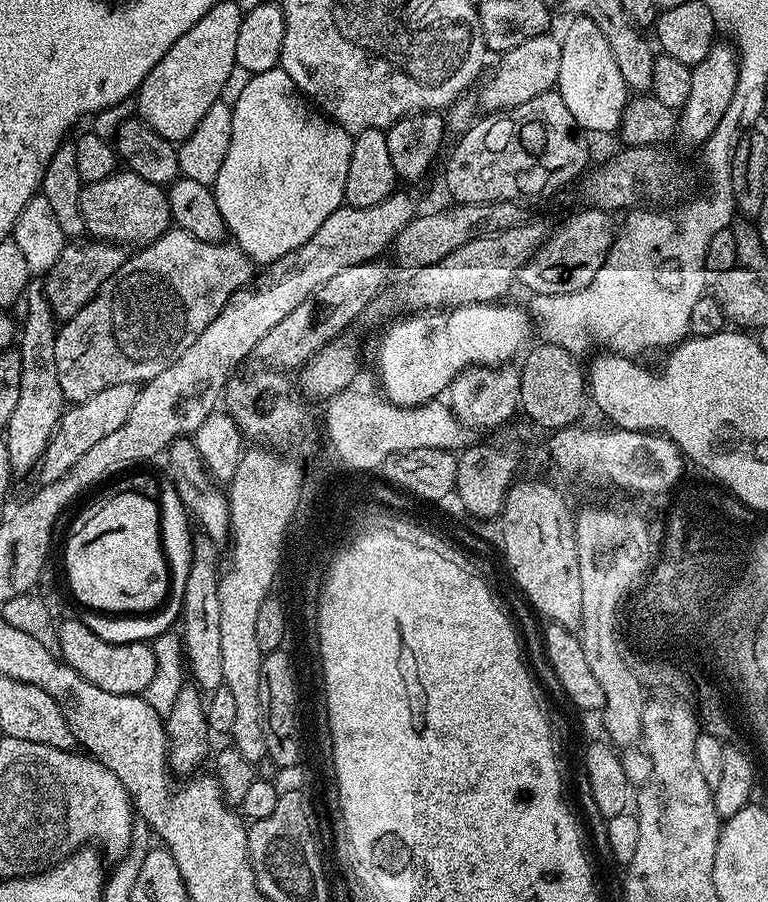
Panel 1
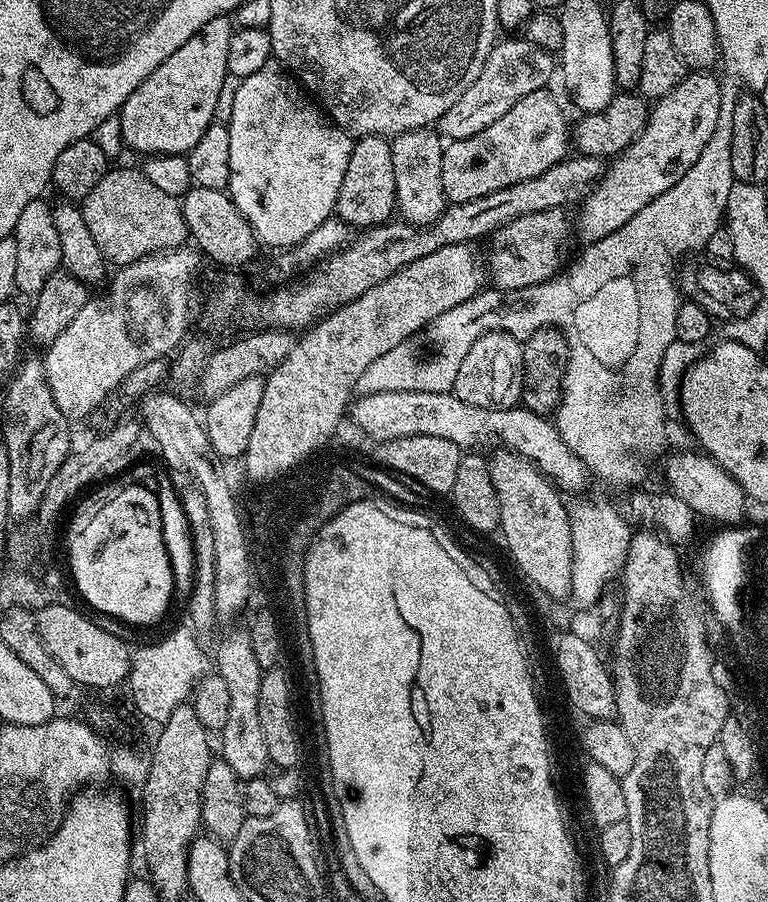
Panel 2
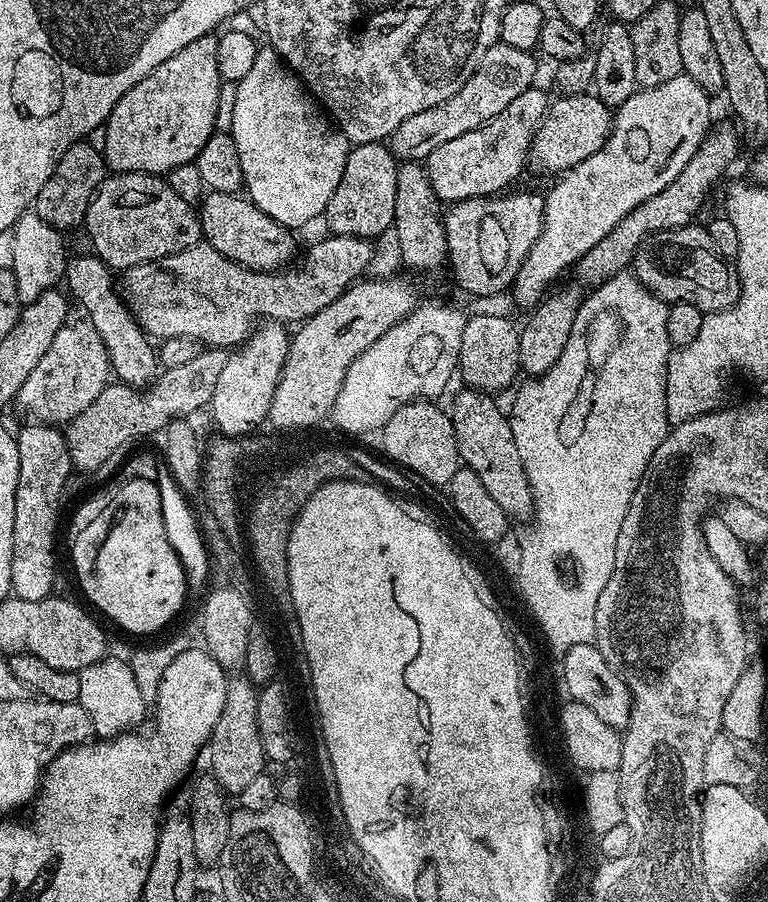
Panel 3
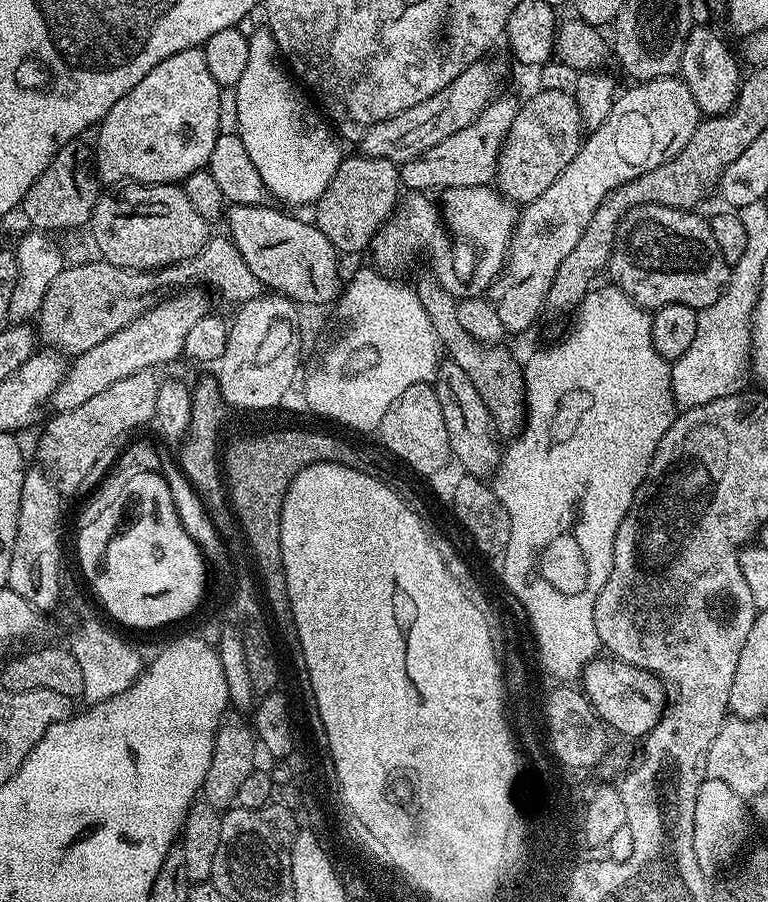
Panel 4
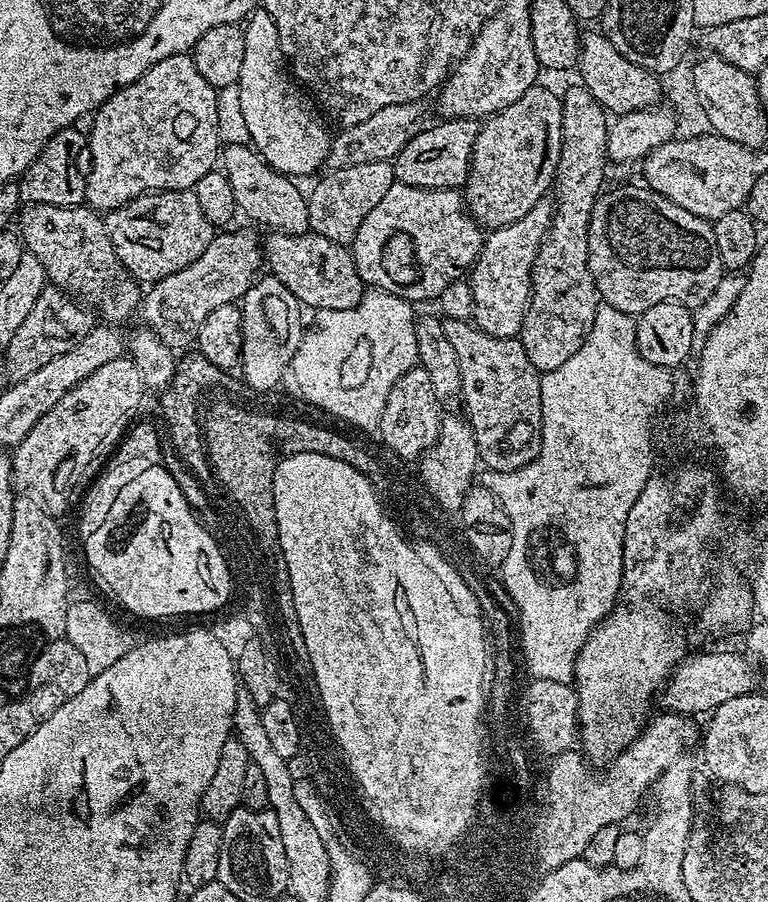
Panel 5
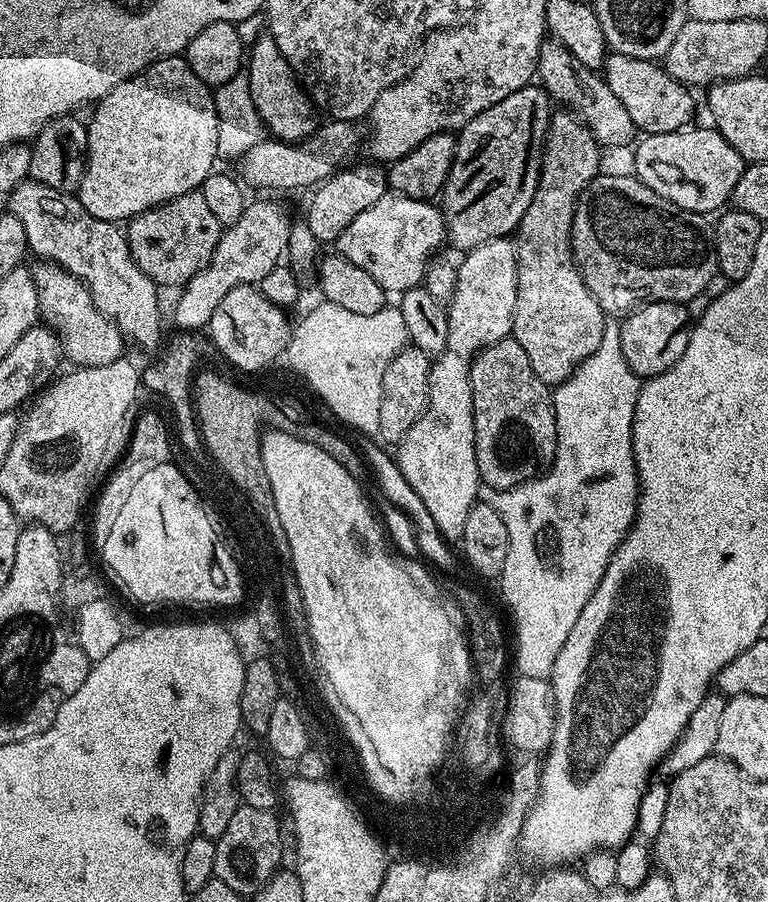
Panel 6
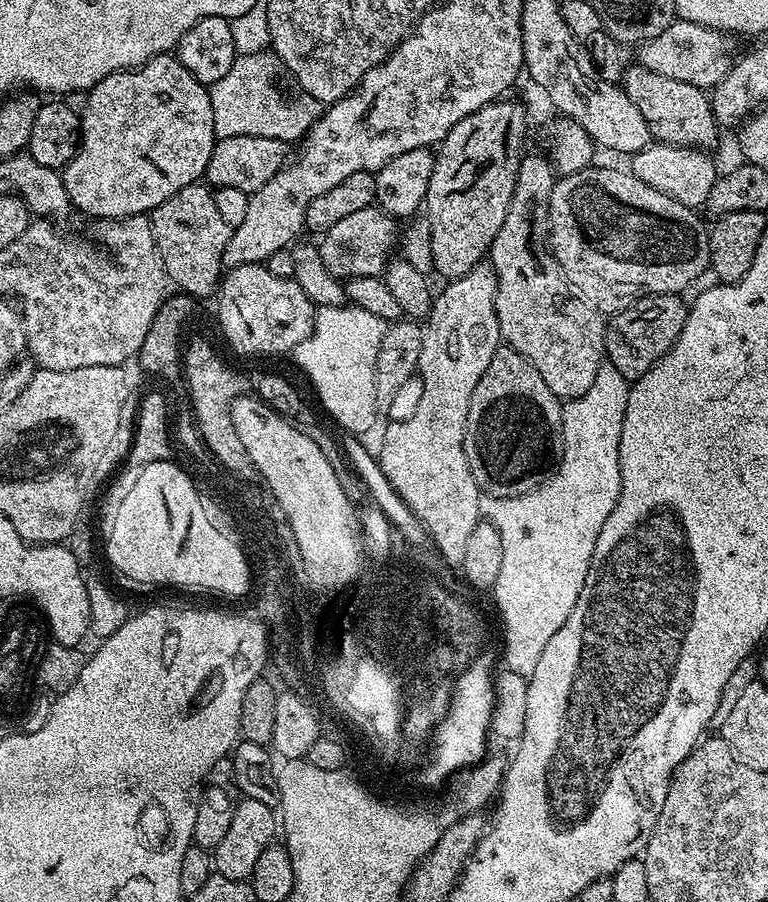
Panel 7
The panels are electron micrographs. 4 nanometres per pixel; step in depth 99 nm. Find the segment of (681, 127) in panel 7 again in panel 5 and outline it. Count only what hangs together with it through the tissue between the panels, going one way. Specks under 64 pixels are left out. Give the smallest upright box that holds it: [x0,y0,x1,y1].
[578,31,662,117]

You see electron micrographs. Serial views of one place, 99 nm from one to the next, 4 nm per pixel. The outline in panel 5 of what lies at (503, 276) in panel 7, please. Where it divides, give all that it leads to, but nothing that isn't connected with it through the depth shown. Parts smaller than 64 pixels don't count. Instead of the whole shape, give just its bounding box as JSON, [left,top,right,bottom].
[518,83,610,374]

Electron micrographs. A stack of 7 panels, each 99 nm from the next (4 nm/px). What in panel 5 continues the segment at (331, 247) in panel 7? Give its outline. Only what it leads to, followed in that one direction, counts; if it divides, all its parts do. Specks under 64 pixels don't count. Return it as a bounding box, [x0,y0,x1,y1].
[350,182,485,302]

